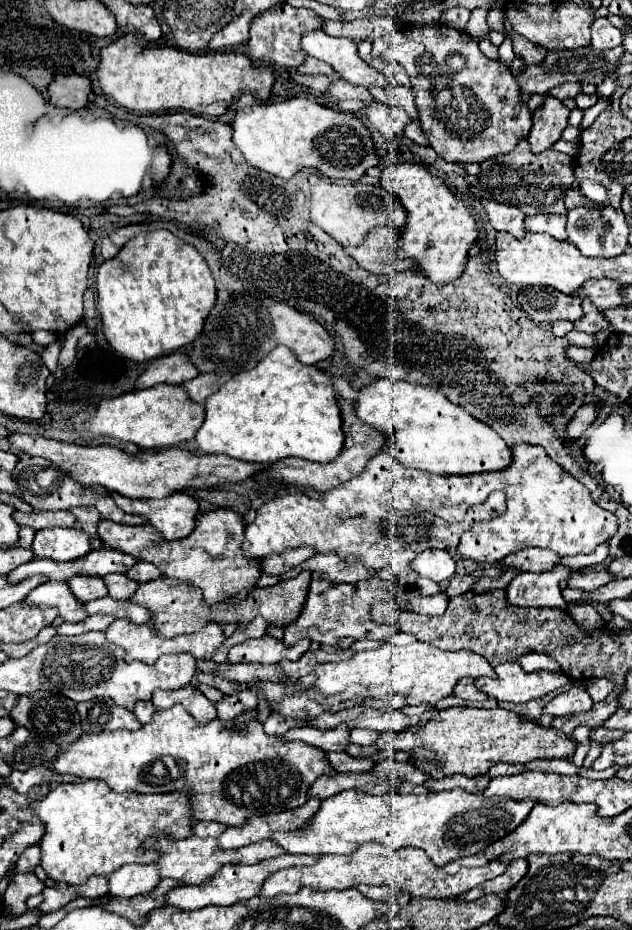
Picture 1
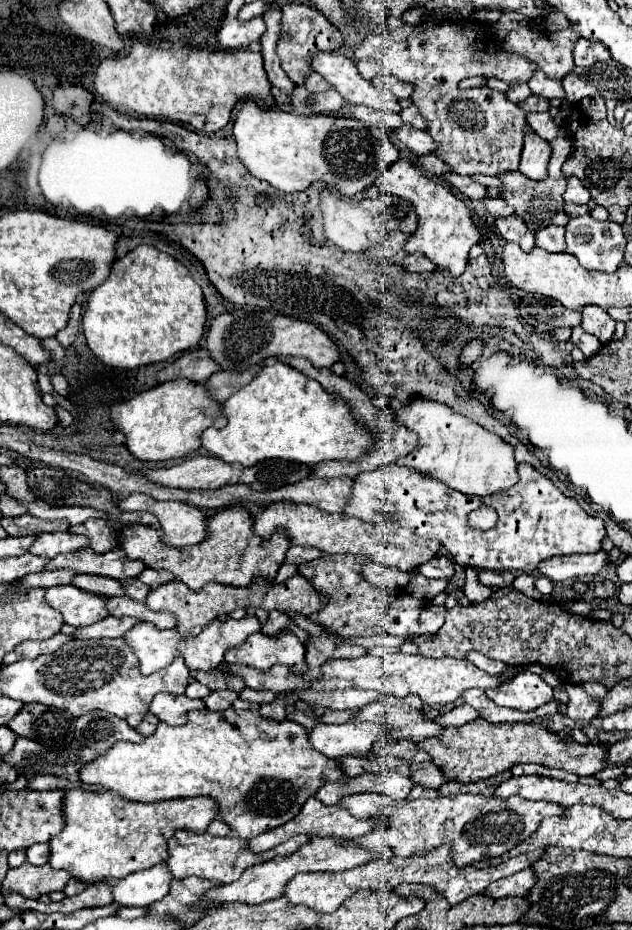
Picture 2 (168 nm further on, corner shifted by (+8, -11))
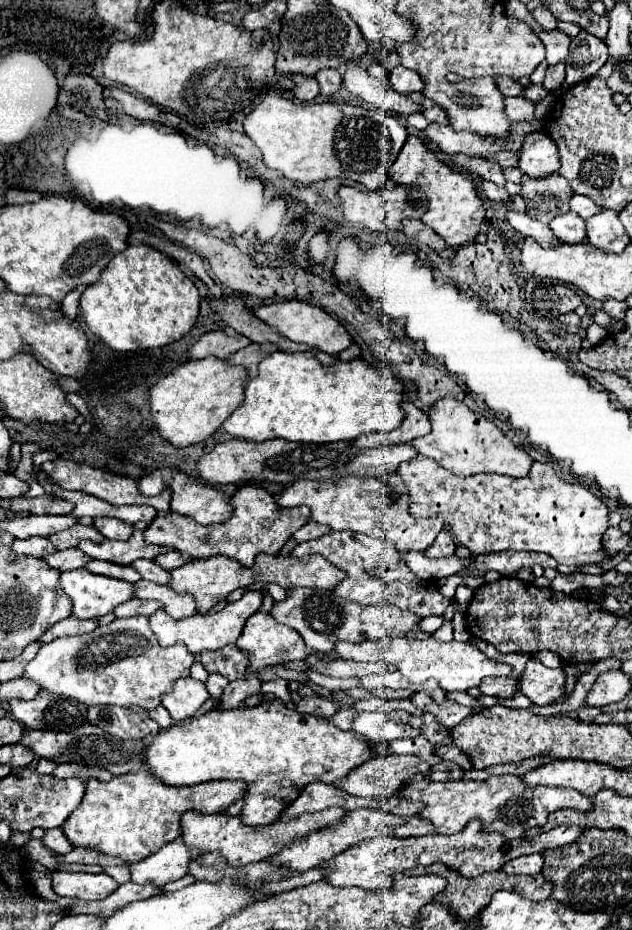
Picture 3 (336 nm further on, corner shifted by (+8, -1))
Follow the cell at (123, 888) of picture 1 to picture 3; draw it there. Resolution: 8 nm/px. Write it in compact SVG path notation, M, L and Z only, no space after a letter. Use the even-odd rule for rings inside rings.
M175 839L173 843L167 843L147 859L133 863L129 867L131 881L137 885L153 883L157 887L163 887L171 881L181 879L187 873L189 861L191 861L191 855L187 847L179 839Z

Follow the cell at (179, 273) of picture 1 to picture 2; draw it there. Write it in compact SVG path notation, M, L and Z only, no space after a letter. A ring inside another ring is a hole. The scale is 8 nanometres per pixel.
M139 245L125 257L117 259L109 279L91 293L87 311L83 313L83 331L89 349L103 363L117 369L133 369L157 361L167 361L175 353L197 347L205 333L205 315L207 313L201 287L193 281L187 267L171 255L155 249L153 245Z

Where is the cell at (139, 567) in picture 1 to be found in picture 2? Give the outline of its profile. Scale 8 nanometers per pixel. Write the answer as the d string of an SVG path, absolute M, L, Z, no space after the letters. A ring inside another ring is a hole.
M145 569L141 575L139 575L139 579L145 583L145 585L149 585L149 587L159 587L159 585L163 585L163 583L169 583L169 581L173 581L175 577L173 577L173 573L169 573L169 571L153 571L153 569Z

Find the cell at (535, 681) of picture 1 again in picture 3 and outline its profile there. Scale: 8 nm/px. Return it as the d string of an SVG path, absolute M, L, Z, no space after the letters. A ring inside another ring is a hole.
M529 659L517 683L517 689L535 705L549 705L565 691L565 671L549 669L537 659Z

